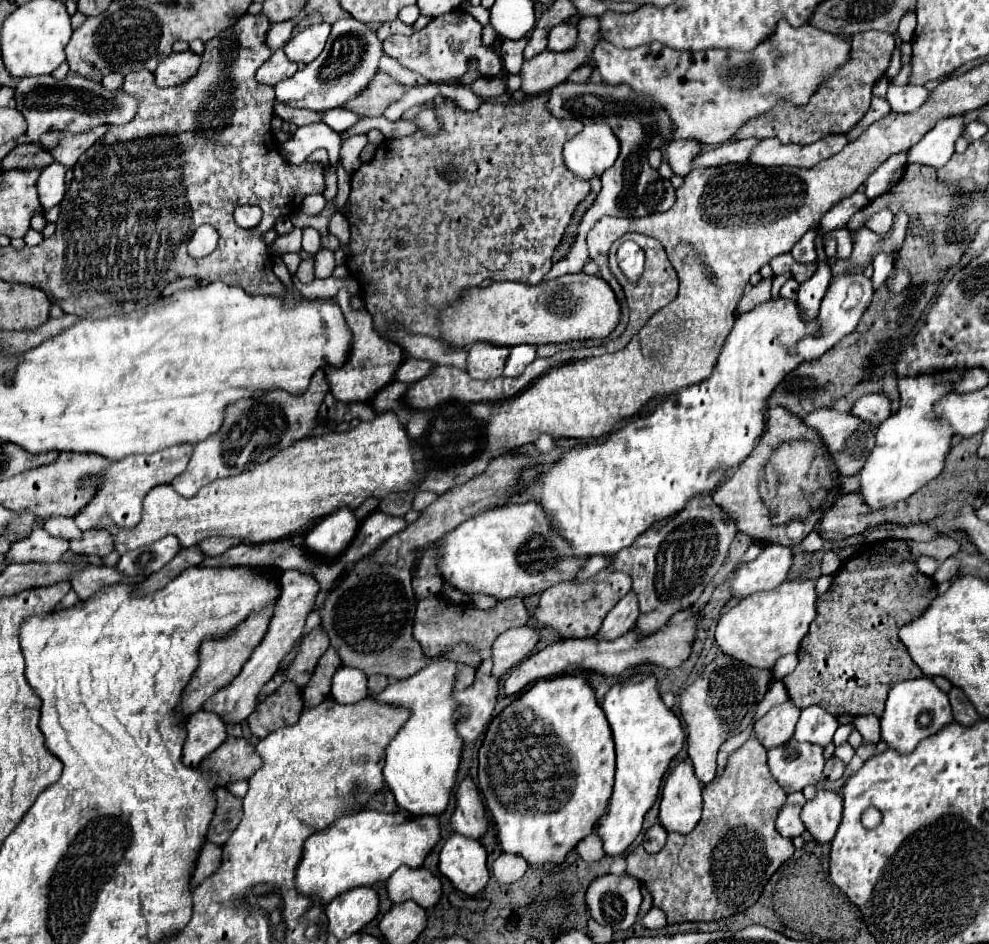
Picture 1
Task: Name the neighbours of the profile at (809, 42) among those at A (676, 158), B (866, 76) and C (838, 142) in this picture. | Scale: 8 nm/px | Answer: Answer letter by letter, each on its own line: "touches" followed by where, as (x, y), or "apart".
A: touches (685, 140)
B: touches (794, 102)
C: apart

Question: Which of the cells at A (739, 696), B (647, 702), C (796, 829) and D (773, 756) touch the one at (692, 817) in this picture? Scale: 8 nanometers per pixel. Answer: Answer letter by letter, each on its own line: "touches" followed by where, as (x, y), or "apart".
A: touches (694, 772)
B: touches (664, 775)
C: apart
D: apart

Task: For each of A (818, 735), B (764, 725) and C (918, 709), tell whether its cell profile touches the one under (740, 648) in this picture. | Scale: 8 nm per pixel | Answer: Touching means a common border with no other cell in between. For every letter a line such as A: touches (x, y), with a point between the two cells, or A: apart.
A: apart
B: apart
C: apart

